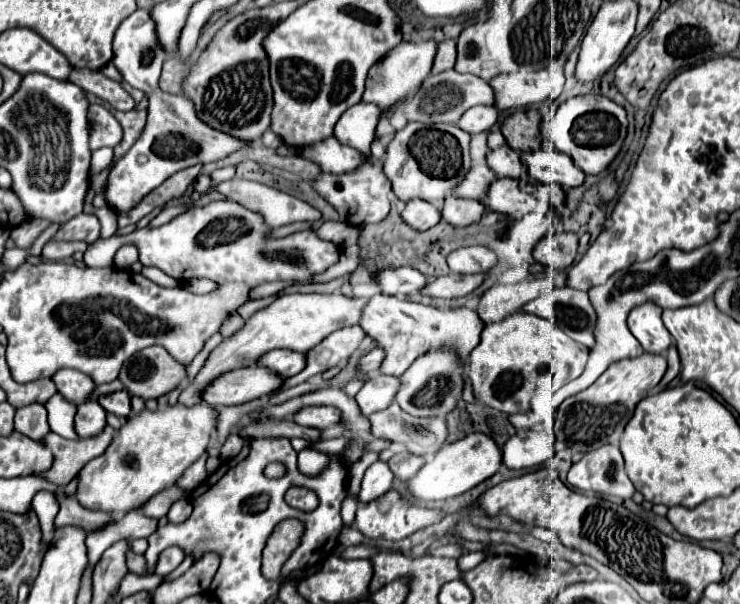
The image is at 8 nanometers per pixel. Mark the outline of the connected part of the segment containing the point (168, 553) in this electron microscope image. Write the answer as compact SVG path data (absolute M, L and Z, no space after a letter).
M179 546L165 548L165 550L161 552L161 556L159 556L159 562L157 562L157 570L155 570L155 572L161 574L161 576L165 576L165 574L173 572L173 570L183 562L183 558L185 558L183 548L179 548Z

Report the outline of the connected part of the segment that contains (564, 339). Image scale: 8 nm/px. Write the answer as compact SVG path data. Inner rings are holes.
M515 312L505 320L485 324L481 342L469 354L467 376L477 400L507 414L527 412L533 396L539 392L553 394L575 380L585 368L587 354L589 348L571 340L549 320L527 312Z

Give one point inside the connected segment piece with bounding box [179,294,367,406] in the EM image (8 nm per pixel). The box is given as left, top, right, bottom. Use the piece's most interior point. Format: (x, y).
(296, 321)

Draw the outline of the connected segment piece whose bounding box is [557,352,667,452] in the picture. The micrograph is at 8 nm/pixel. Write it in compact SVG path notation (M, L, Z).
M643 352L637 358L627 358L611 364L587 390L567 398L557 410L557 436L565 440L571 450L589 452L603 444L619 444L623 428L633 416L637 402L641 402L651 388L659 384L667 370L667 358L661 354Z

